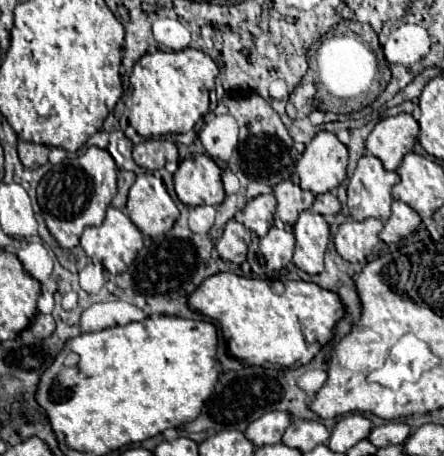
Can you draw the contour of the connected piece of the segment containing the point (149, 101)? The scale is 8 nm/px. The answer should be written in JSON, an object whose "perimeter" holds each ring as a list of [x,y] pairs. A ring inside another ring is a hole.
{"perimeter":[[[201,49],[145,53],[133,67],[129,91],[123,95],[125,115],[141,137],[187,133],[209,112],[209,91],[219,74],[215,61]]]}

